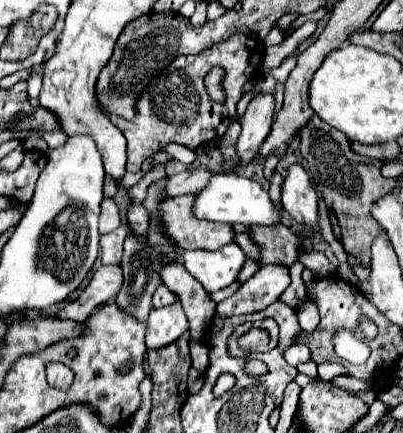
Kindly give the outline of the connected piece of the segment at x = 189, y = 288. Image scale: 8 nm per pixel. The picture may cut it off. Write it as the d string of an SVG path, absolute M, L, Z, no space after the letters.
M180 262L168 264L160 272L162 282L178 294L182 308L188 316L190 322L190 338L192 340L202 340L206 330L210 328L210 322L216 312L216 302L210 298L210 294L184 270Z

